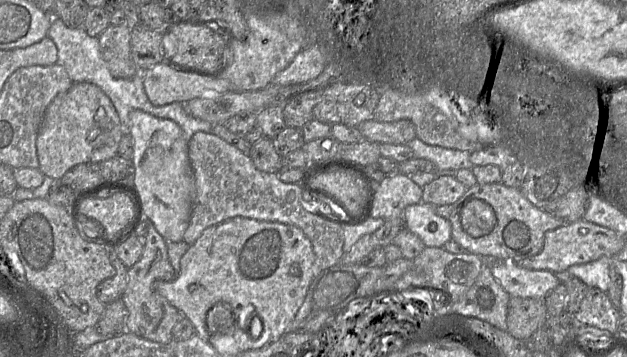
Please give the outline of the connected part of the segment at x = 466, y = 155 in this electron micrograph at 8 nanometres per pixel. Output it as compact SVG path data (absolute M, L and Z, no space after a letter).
M418 137L414 138L407 145L412 149L414 158L431 161L436 168L438 176L454 176L460 169L472 169L474 165L470 161L470 152L450 149L437 145L429 145Z

